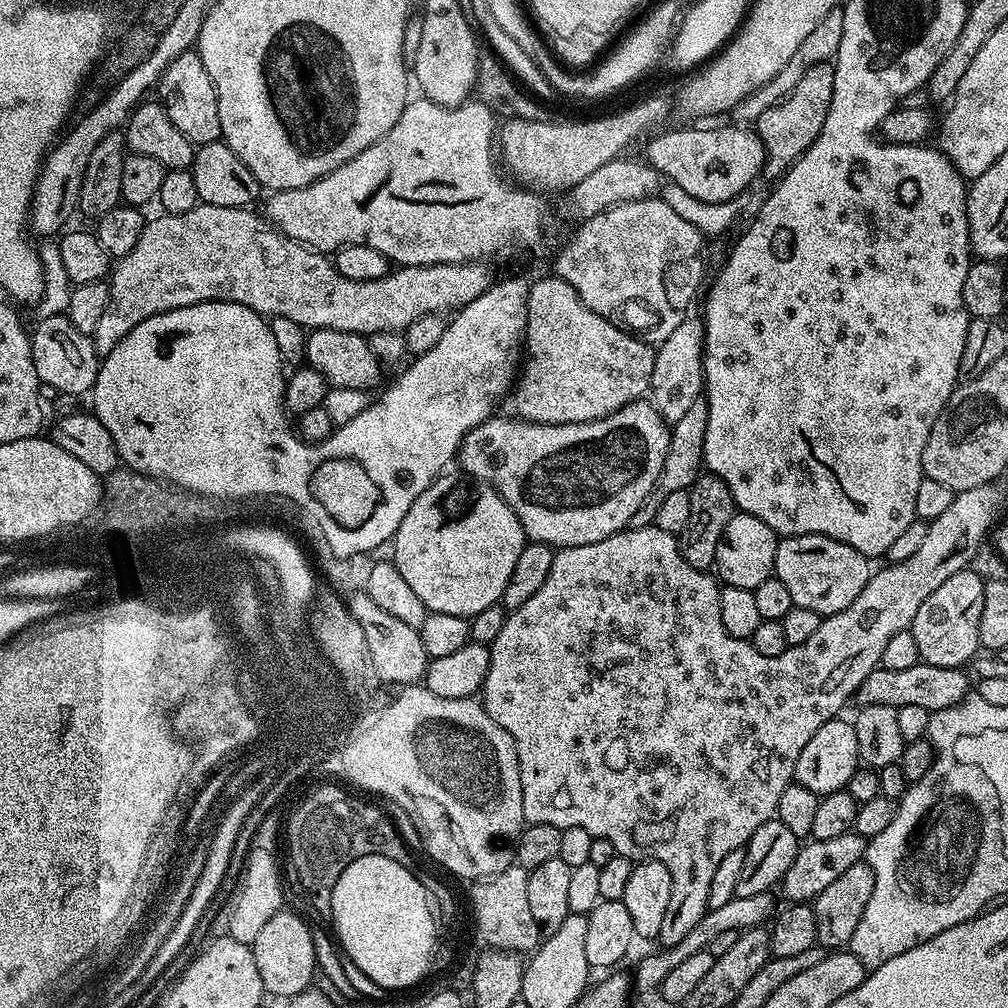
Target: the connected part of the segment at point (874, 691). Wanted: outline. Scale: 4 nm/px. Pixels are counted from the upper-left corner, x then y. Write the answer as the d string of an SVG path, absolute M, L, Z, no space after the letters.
M918 663L906 670L886 670L879 667L870 673L858 686L854 700L857 705L877 704L897 709L902 706L922 706L930 714L938 710L946 710L955 704L961 704L970 695L967 671L964 668L947 668L946 666L930 666Z

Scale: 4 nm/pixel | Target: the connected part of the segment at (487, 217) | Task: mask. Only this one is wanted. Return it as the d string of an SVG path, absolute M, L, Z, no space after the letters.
M427 98L419 99L413 99L405 104L398 122L394 122L394 126L390 126L388 133L366 150L362 150L362 154L358 154L350 162L338 166L322 179L315 180L313 184L281 192L273 191L269 195L272 197L269 198L268 205L262 208L268 223L283 232L289 240L296 240L299 244L307 244L309 248L315 248L317 252L332 254L336 249L345 248L351 244L370 246L370 250L378 250L393 265L406 268L434 266L435 264L493 262L492 260L508 260L516 251L538 251L548 236L548 204L544 201L547 199L539 191L517 186L511 179L506 178L505 173L498 167L498 156L494 151L494 141L498 136L498 120L494 113L476 98L469 99L453 108L444 108L441 104L436 104Z

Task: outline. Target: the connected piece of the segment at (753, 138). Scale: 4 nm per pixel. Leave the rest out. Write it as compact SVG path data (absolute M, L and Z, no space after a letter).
M728 124L725 128L676 128L673 132L664 132L648 144L647 163L651 164L665 181L682 186L694 198L711 204L721 204L737 199L764 170L764 147L760 137L748 126Z

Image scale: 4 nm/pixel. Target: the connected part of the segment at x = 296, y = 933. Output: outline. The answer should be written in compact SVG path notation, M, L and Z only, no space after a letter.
M276 910L250 947L254 954L254 966L258 966L258 978L262 978L262 986L269 997L291 998L313 987L312 979L318 976L315 938L313 929L308 928L307 922L298 913Z

